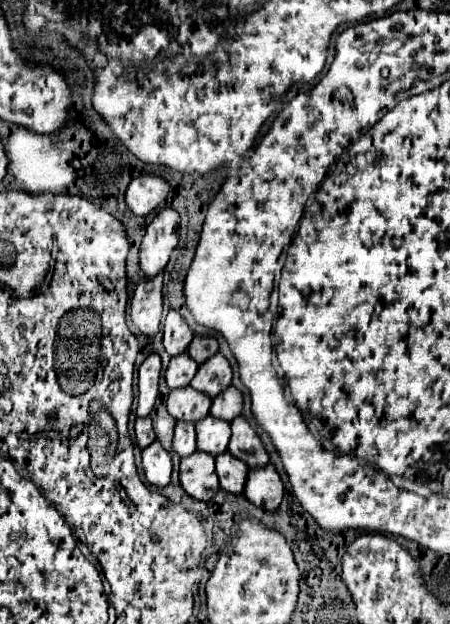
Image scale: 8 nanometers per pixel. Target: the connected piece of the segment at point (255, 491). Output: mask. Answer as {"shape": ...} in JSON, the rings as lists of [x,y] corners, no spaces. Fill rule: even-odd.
{"shape":[[[273,465],[259,467],[259,471],[249,471],[245,497],[255,507],[261,507],[263,511],[273,513],[273,511],[277,511],[277,507],[283,499],[283,493],[285,493],[285,489],[283,489],[281,477]]]}

